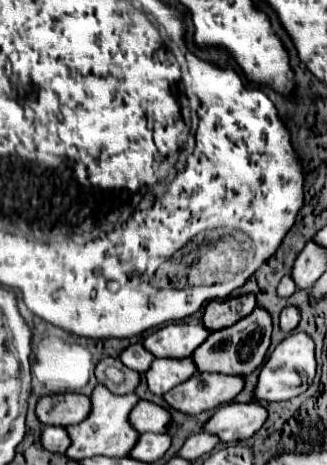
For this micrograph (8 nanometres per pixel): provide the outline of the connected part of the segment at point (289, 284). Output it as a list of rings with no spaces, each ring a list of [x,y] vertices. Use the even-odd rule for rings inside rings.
[[[288,273],[288,275],[282,277],[282,281],[280,281],[280,285],[278,285],[278,295],[280,295],[280,297],[290,297],[294,291],[296,291],[296,283],[294,283],[294,279],[292,279],[290,273]]]

